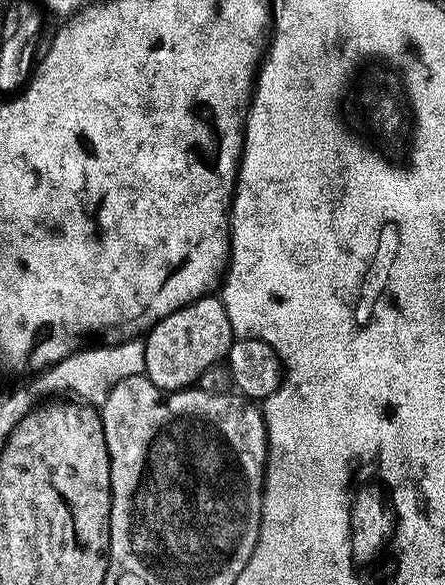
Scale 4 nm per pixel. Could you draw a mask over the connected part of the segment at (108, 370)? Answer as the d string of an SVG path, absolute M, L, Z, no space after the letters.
M125 337L122 343L105 343L102 347L82 346L72 351L63 361L46 367L36 376L33 391L41 397L69 396L82 403L100 405L107 401L111 389L132 375L140 375L145 370L145 345L140 338Z

